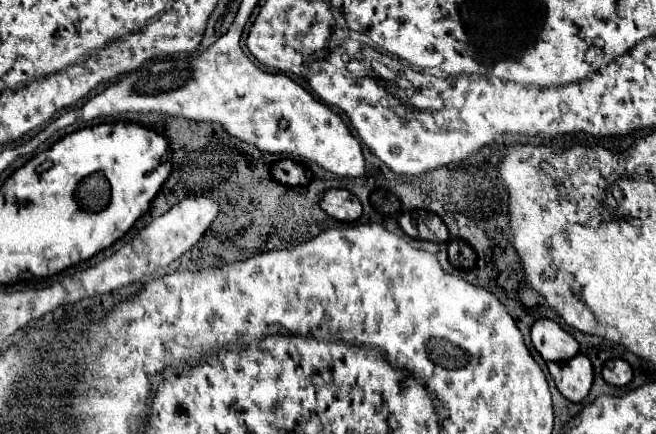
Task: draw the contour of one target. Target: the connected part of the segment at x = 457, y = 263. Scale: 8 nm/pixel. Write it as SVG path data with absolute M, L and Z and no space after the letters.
M450 239L448 241L448 257L450 257L450 263L454 267L472 269L474 263L476 263L474 249L466 241L462 241L462 239Z

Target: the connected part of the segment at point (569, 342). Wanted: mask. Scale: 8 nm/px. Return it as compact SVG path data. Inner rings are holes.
M540 319L532 325L532 345L548 363L570 361L580 351L578 341L550 319Z

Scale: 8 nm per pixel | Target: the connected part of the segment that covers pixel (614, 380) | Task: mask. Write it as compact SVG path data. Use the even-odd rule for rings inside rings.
M612 359L604 365L604 381L614 387L624 387L632 381L632 369L624 359Z

